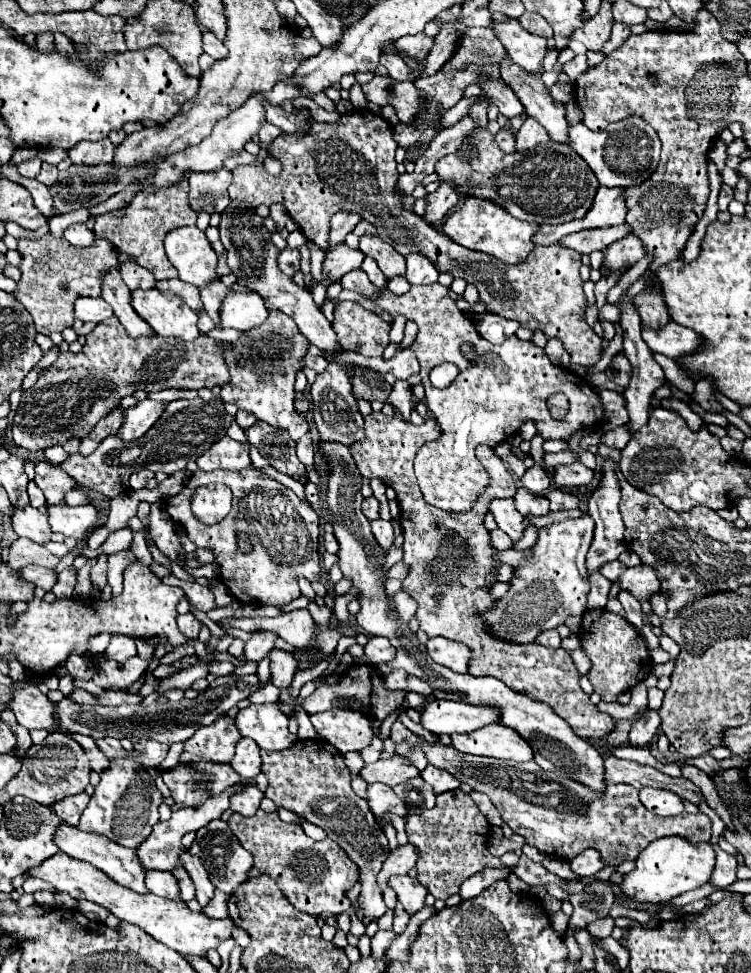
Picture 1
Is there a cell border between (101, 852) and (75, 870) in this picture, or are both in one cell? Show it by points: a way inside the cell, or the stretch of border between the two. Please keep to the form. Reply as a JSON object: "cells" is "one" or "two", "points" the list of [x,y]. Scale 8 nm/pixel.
{"cells":"two","points":[[60,852],[67,853],[73,859],[93,865],[93,867],[100,869],[105,875],[108,875],[115,883],[119,883],[119,885],[138,893]]}

